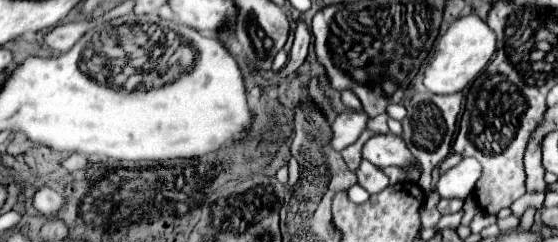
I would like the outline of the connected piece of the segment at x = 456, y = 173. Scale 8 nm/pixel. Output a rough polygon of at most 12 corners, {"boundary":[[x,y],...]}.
{"boundary":[[463,158],[439,182],[441,198],[465,200],[481,176],[479,160]]}

